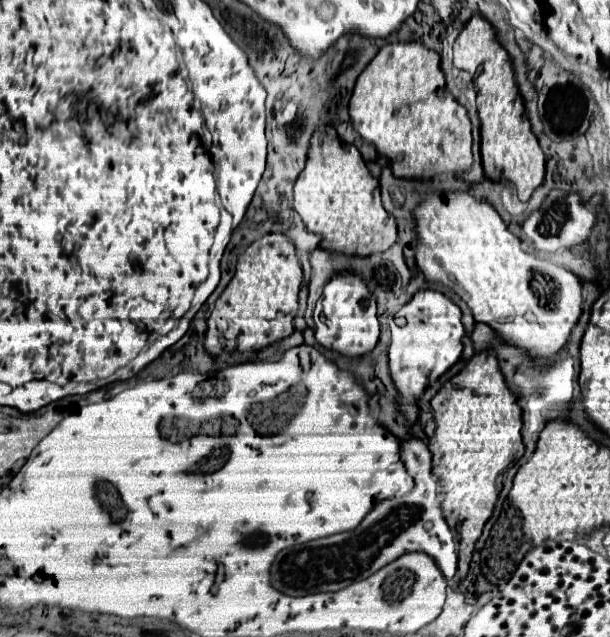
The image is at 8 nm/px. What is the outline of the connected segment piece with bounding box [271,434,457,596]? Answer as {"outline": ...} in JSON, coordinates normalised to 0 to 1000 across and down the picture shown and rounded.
{"outline":[[[674,681],[670,691],[657,691],[657,719],[667,741],[677,747],[680,763],[670,776],[654,782],[634,782],[611,794],[595,819],[575,835],[556,835],[503,854],[484,854],[454,870],[444,889],[444,917],[474,936],[500,936],[513,929],[549,929],[582,911],[595,911],[661,873],[664,867],[697,867],[723,892],[733,911],[749,895],[749,867],[743,838],[716,791],[716,763],[707,750],[707,710],[700,697]]]}

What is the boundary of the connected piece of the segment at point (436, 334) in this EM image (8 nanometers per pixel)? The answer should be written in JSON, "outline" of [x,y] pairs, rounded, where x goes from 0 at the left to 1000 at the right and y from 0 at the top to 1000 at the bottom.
{"outline":[[[687,455],[641,502],[641,543],[638,543],[638,584],[644,593],[644,603],[654,615],[651,641],[667,656],[667,662],[680,666],[687,659],[687,637],[684,628],[697,615],[697,609],[716,597],[726,584],[733,584],[759,553],[759,527],[762,512],[756,505],[756,487],[749,477],[743,477],[733,465],[726,465],[716,455]]]}

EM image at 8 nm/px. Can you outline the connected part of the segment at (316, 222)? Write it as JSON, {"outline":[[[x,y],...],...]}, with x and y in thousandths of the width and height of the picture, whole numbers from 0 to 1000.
{"outline":[[[530,198],[516,207],[507,232],[507,248],[500,267],[490,273],[482,287],[480,330],[500,349],[500,358],[520,370],[526,370],[523,389],[533,396],[559,396],[566,402],[608,402],[618,396],[631,396],[651,377],[651,358],[641,336],[631,333],[621,305],[621,283],[611,279],[592,248],[592,242],[579,242],[579,229],[559,223],[546,198]]]}

